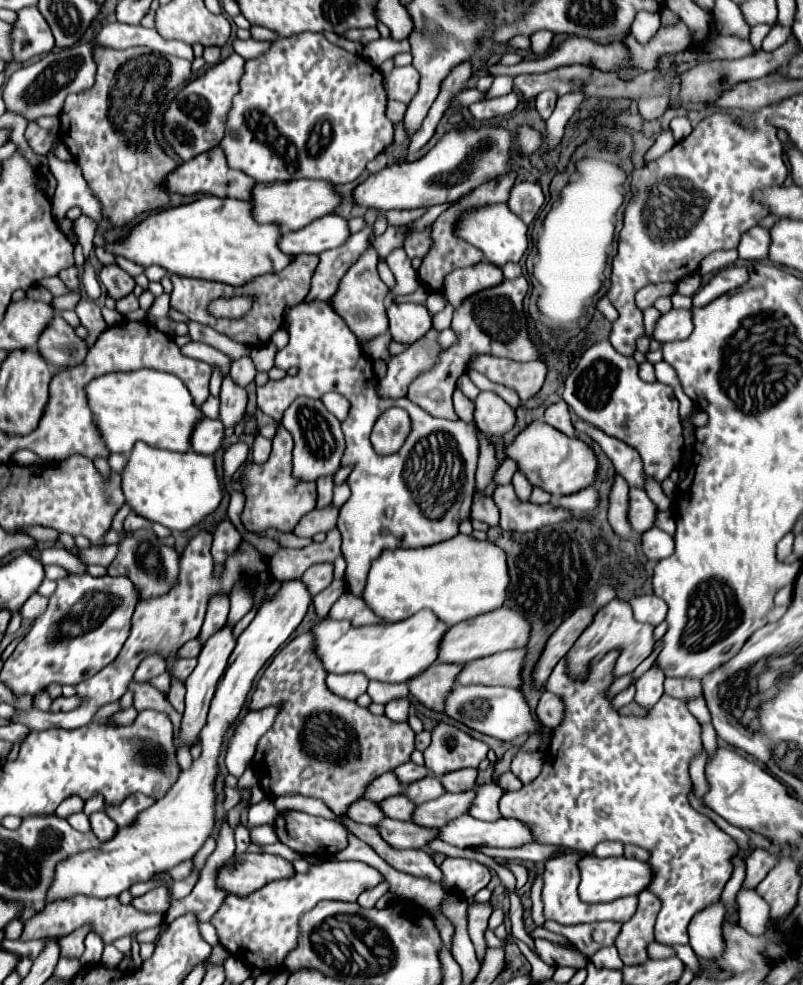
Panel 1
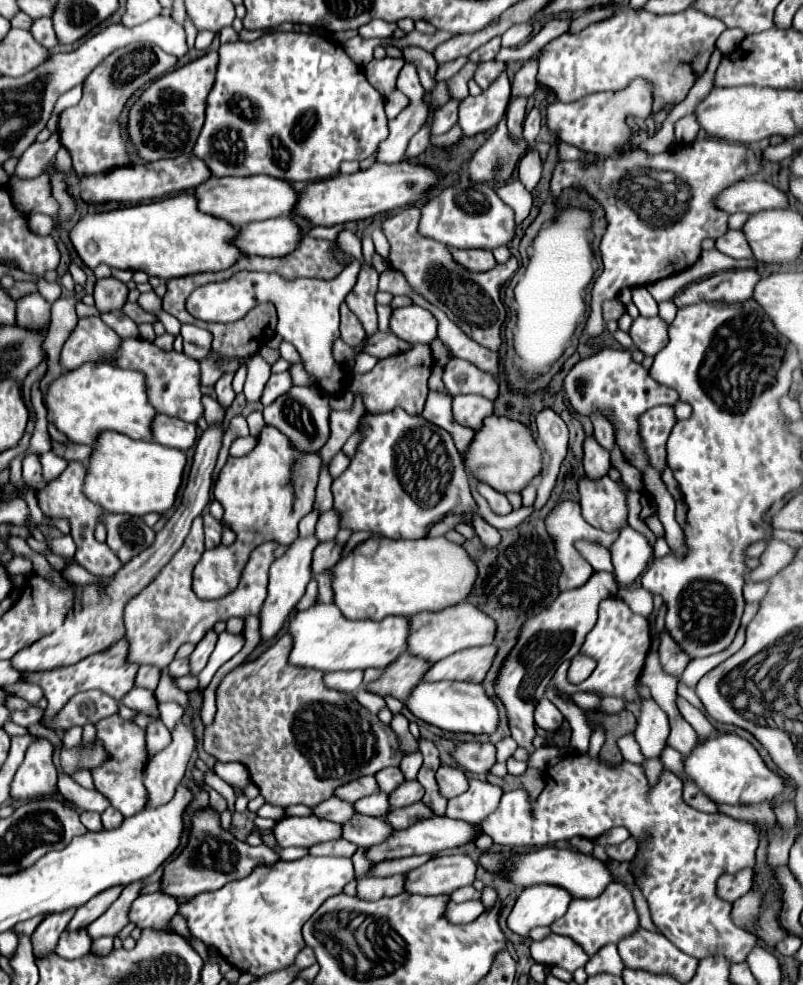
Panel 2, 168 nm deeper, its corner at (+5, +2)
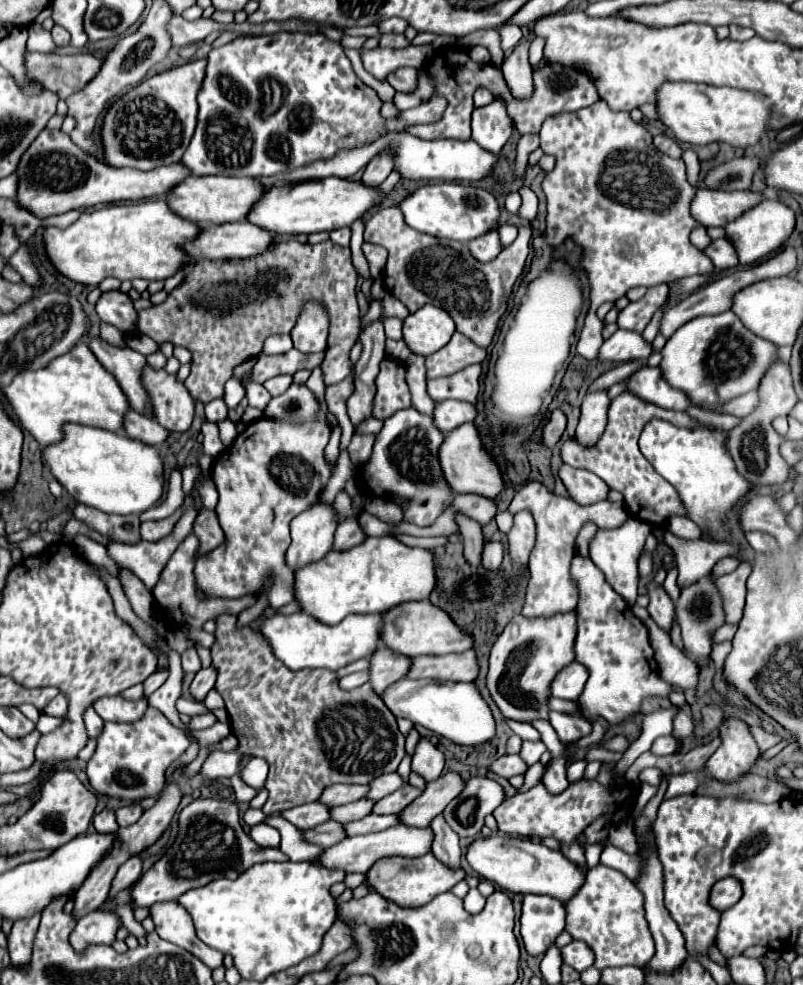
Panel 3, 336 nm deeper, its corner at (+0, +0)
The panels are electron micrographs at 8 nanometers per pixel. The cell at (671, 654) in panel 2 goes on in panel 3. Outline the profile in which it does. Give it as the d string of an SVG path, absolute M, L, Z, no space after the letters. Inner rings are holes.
M650 581L650 583L646 585L646 589L648 589L648 599L650 599L650 603L648 603L646 609L648 609L650 617L652 617L662 629L670 631L672 617L674 617L674 603L670 601L668 593L664 591L664 587L656 585L654 581Z

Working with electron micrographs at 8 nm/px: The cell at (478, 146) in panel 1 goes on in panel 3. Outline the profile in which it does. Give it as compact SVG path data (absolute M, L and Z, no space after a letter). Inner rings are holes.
M326 177L318 181L302 181L294 185L266 189L246 215L246 221L274 235L310 235L318 231L350 227L358 217L362 217L370 207L378 205L380 201L382 195L376 187L362 187L362 183L356 181Z

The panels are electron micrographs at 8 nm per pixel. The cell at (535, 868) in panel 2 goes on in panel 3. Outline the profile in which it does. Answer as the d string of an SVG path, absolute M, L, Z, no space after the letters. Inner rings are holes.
M498 833L474 839L466 849L466 861L482 879L498 885L500 889L524 895L550 895L560 901L570 901L586 877L586 873L578 865L570 863L560 851L552 851L532 839L518 839Z

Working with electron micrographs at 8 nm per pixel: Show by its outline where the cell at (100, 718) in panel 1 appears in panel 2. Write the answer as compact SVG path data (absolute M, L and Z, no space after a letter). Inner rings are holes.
M74 726L67 730L67 733L64 734L62 740L64 740L64 747L71 748L80 745L82 741L83 728L79 726Z

